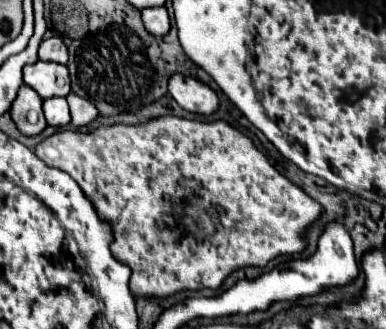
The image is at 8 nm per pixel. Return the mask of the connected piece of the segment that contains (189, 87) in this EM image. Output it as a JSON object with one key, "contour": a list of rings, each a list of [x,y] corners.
{"contour":[[[175,74],[169,80],[169,94],[183,110],[193,114],[197,112],[203,116],[211,116],[219,108],[219,98],[207,84],[181,74]]]}

